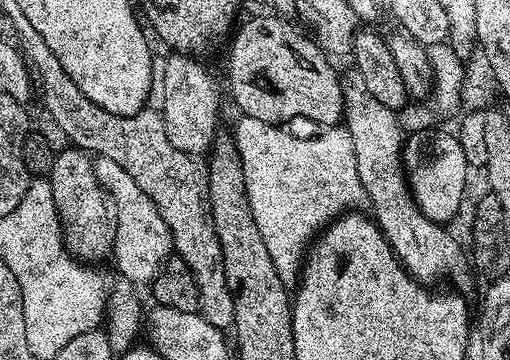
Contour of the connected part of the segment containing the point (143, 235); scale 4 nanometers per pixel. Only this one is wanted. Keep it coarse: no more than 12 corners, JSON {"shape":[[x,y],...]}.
{"shape":[[112,157],[94,159],[116,205],[112,260],[136,285],[171,258],[170,227]]}

